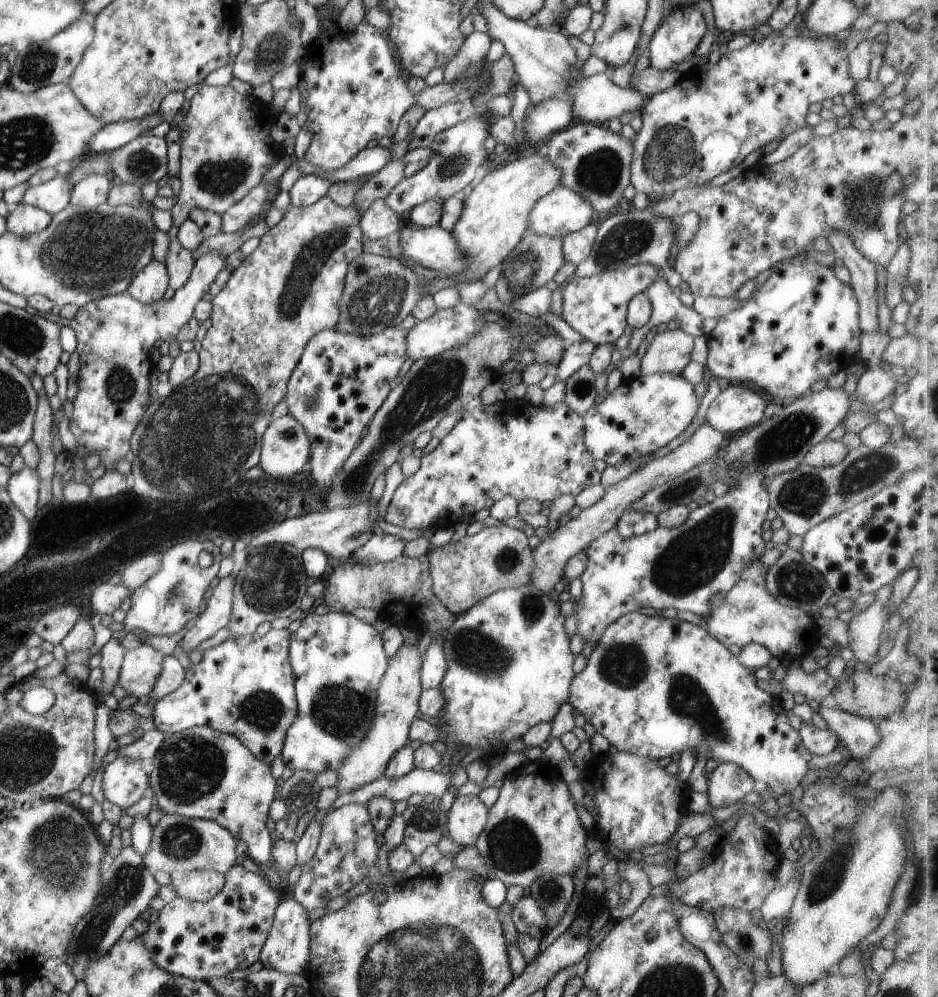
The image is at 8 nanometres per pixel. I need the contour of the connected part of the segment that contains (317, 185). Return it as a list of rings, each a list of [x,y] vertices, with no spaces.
[[[305,174],[289,188],[285,196],[286,203],[295,207],[307,207],[322,198],[329,188],[327,180],[315,174]]]

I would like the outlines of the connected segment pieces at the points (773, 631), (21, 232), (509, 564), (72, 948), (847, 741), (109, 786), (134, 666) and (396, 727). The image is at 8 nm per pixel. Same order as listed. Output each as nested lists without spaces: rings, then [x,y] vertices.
[[[758,560],[749,562],[741,572],[735,586],[725,593],[723,604],[710,610],[703,622],[707,624],[706,632],[722,646],[731,645],[743,649],[747,644],[757,644],[769,650],[771,656],[789,661],[804,658],[818,645],[820,637],[814,618],[800,609],[779,605],[767,594],[764,586],[765,568]]]
[[[17,204],[11,207],[5,218],[7,232],[16,236],[33,236],[35,232],[41,232],[49,226],[52,215],[39,208],[25,204]]]
[[[505,525],[477,527],[473,536],[459,534],[449,543],[427,550],[431,591],[451,614],[458,616],[497,590],[527,585],[533,568],[527,539],[522,530]]]
[[[131,844],[118,850],[109,868],[102,871],[101,882],[101,894],[97,894],[93,908],[73,926],[71,938],[65,943],[63,957],[73,959],[73,965],[68,967],[77,981],[83,980],[85,968],[109,951],[109,948],[121,938],[125,928],[138,918],[138,914],[148,909],[149,900],[156,896],[160,887],[145,869],[141,856],[133,850]]]
[[[819,707],[816,713],[827,724],[827,728],[837,736],[839,745],[843,746],[843,751],[848,757],[861,760],[881,740],[876,721],[853,716],[835,707]]]
[[[118,756],[103,769],[101,778],[101,791],[105,800],[126,809],[137,803],[148,791],[148,769],[141,767],[141,759]]]
[[[147,644],[127,650],[119,670],[118,684],[126,695],[148,697],[160,674],[164,655]]]
[[[416,644],[401,648],[388,658],[388,664],[377,686],[375,694],[375,705],[373,706],[373,716],[369,728],[365,730],[365,736],[357,740],[357,744],[349,750],[345,758],[341,758],[341,766],[337,766],[337,782],[335,790],[354,791],[355,789],[372,782],[379,777],[383,777],[387,762],[391,760],[397,750],[408,745],[408,729],[411,722],[417,716],[417,700],[421,695],[420,665],[422,656],[417,651]]]

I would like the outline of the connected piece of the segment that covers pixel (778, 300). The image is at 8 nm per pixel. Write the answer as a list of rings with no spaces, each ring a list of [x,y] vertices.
[[[803,250],[777,262],[769,277],[745,302],[717,319],[717,325],[706,336],[705,366],[712,377],[727,380],[729,384],[745,385],[781,404],[807,394],[816,381],[827,379],[831,374],[855,364],[859,357],[861,333],[855,294],[849,285],[836,278],[831,268],[814,261],[808,251]]]

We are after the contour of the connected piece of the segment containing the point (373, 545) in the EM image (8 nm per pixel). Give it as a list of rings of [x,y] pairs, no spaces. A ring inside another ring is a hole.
[[[392,531],[373,533],[363,546],[351,552],[349,560],[363,564],[388,562],[403,554],[405,544],[405,540],[393,535]]]

